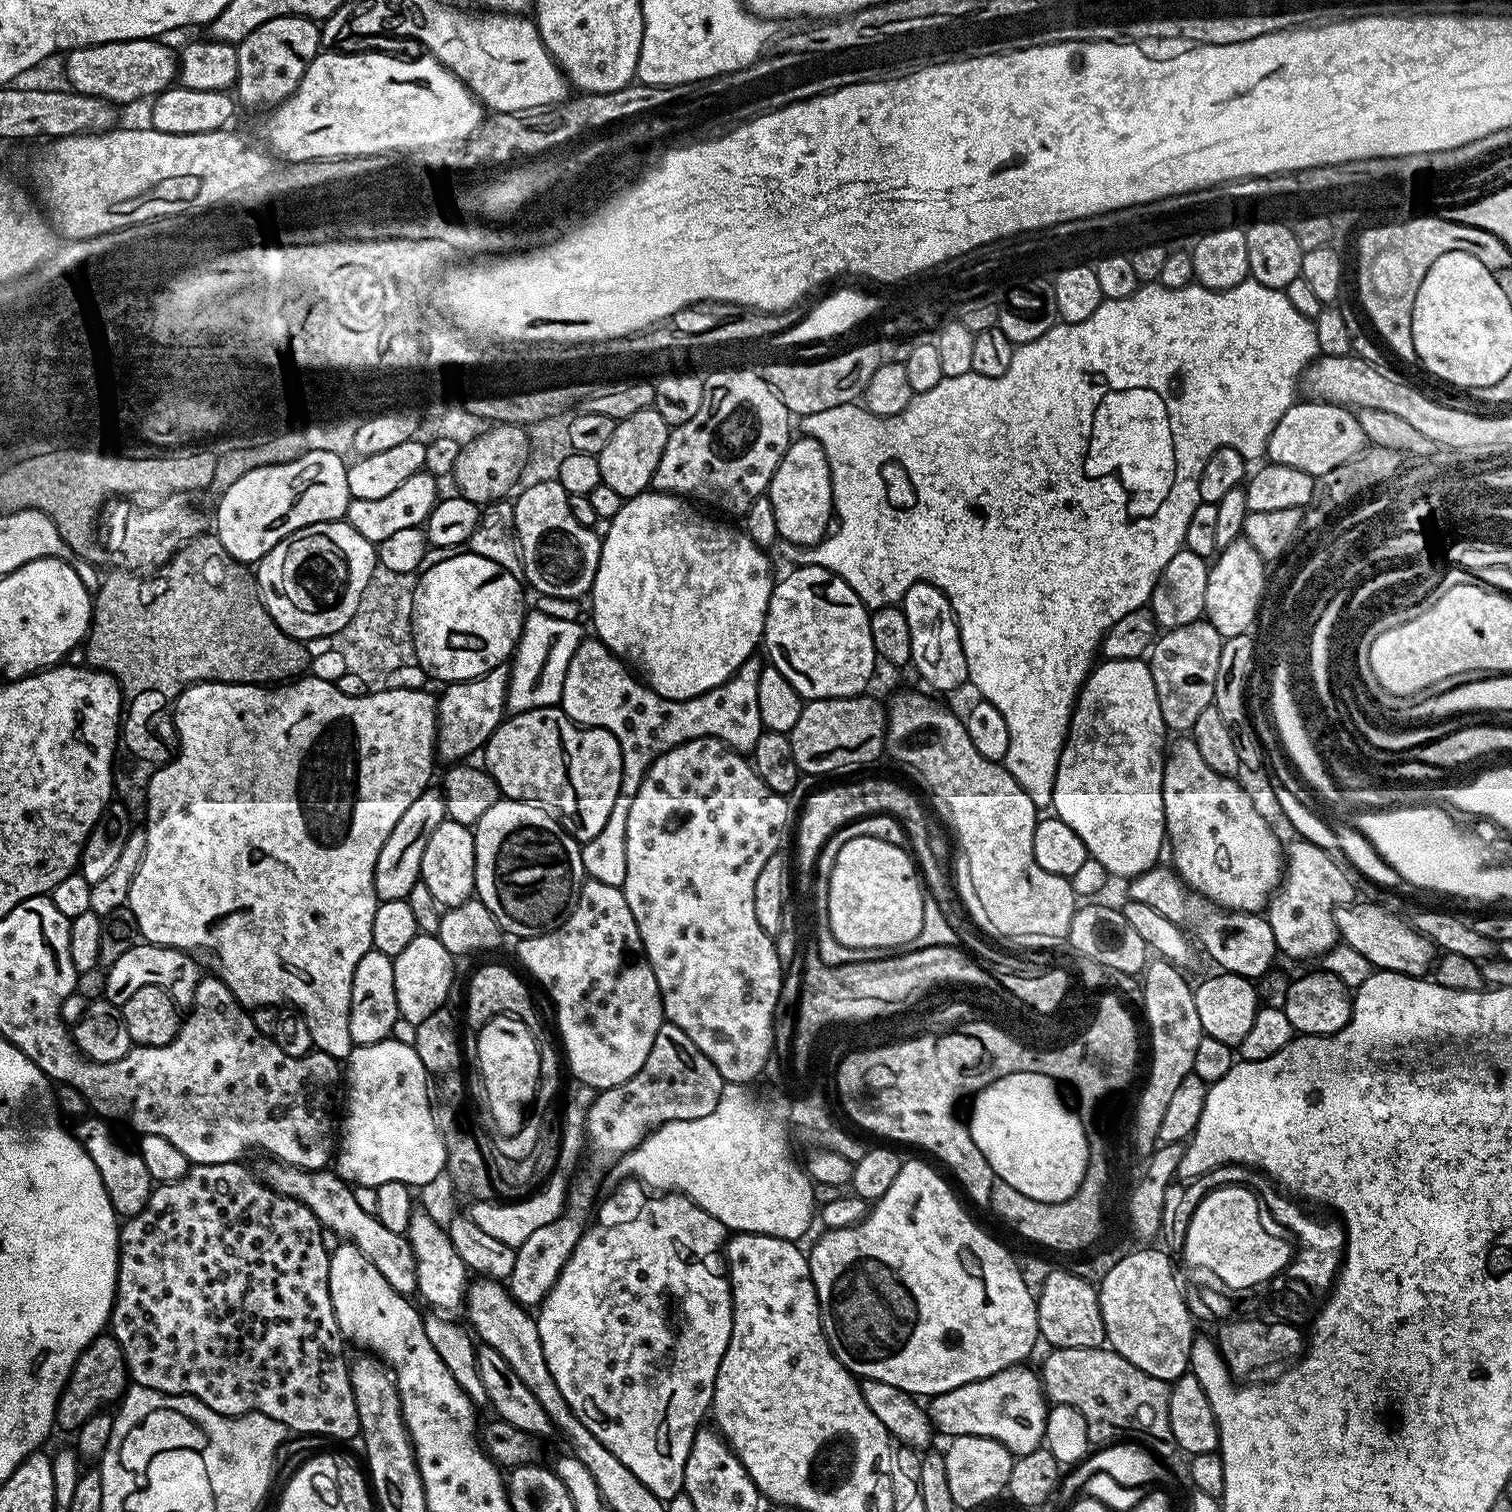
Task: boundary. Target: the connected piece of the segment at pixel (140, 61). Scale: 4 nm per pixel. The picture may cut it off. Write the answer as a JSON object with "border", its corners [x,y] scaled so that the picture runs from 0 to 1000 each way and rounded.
{"border":[[[103,25],[86,26],[50,32],[42,38],[44,58],[48,61],[70,66],[77,70],[87,69],[95,63],[102,65],[113,56],[118,48],[117,34],[115,32],[108,32],[106,28]]]}

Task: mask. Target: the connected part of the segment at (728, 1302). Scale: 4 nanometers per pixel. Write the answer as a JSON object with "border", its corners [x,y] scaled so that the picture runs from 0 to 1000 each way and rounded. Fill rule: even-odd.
{"border":[[[421,782],[413,784],[410,794],[403,791],[394,800],[393,806],[386,813],[382,824],[380,824],[380,829],[377,829],[372,843],[369,844],[369,848],[359,862],[356,863],[354,876],[356,885],[358,885],[358,896],[361,896],[361,903],[364,903],[364,909],[366,909],[366,914],[369,914],[369,919],[372,919],[372,925],[374,925],[378,934],[386,941],[388,946],[390,946],[390,948],[393,948],[393,951],[396,951],[396,954],[398,954],[398,956],[401,956],[401,959],[403,959],[403,962],[406,962],[425,983],[429,983],[435,991],[441,993],[452,987],[454,964],[460,948],[466,941],[471,931],[475,903],[478,901],[478,896],[480,896],[484,882],[484,853],[481,843],[476,842],[476,844],[468,834],[476,825],[477,827],[480,820],[480,813],[478,808],[472,806],[455,791],[442,790],[442,799],[426,799],[427,786]]]}

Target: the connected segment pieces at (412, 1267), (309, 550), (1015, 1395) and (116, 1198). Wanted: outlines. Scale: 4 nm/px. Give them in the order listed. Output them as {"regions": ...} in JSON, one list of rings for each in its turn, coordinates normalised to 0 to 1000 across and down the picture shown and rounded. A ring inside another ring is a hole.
{"regions":[[[[169,766],[165,772],[175,783],[200,795],[212,806],[214,812],[221,813],[226,821],[233,823],[250,837],[250,843],[261,851],[265,857],[272,858],[276,854],[275,830],[271,824],[269,817],[264,817],[261,813],[255,813],[253,808],[245,801],[243,802],[235,794],[233,786],[229,780],[225,780],[220,774],[204,775],[202,772],[193,772],[179,766]]],[[[229,343],[210,345],[198,349],[194,353],[184,358],[181,364],[179,364],[171,371],[168,378],[169,386],[172,388],[172,395],[175,396],[179,409],[184,411],[190,421],[199,425],[207,425],[211,421],[219,422],[235,407],[237,399],[239,398],[239,392],[250,378],[250,362],[239,356],[239,353],[237,353],[237,351],[234,351]]],[[[680,903],[666,905],[655,911],[634,917],[613,927],[612,933],[616,944],[624,951],[649,950],[657,951],[669,960],[670,964],[681,962],[691,954],[690,946],[694,932],[687,909]]],[[[56,737],[51,743],[53,743],[50,746],[50,751],[53,753],[52,759],[62,769],[77,805],[91,804],[97,798],[102,785],[99,774],[97,774],[97,769],[94,769],[92,761],[87,760],[87,762],[86,760],[77,757],[73,745],[66,738]]]]}

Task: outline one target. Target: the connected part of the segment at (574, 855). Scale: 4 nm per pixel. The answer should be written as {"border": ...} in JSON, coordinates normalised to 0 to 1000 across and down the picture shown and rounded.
{"border":[[[331,528],[313,546],[314,592],[337,620],[365,616],[377,607],[382,597],[388,581],[384,564],[385,558],[370,544],[356,531]]]}

